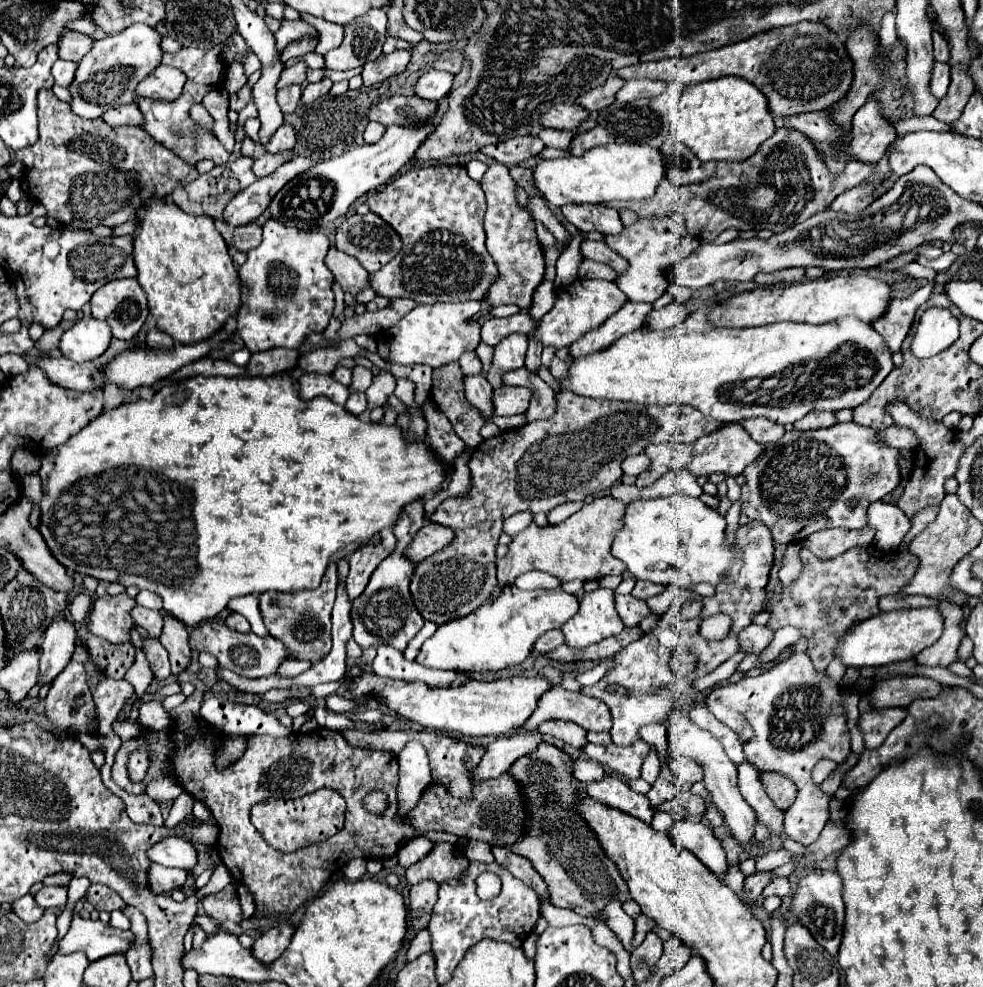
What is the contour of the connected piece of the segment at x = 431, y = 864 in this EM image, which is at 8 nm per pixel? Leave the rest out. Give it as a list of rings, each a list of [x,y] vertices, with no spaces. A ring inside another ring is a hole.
[[[435,844],[429,856],[407,868],[405,878],[409,886],[421,880],[433,880],[437,884],[459,884],[463,872],[469,868],[469,860],[457,852],[453,844]]]

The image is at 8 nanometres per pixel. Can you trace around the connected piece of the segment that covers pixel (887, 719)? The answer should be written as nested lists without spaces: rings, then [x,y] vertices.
[[[881,708],[861,712],[857,726],[863,732],[865,748],[867,750],[879,748],[889,736],[889,732],[905,720],[905,714],[907,714],[905,708]]]

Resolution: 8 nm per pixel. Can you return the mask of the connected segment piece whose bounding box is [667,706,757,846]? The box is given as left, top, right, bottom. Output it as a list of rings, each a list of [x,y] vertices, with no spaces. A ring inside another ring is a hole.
[[[677,706],[667,718],[667,738],[669,738],[669,754],[671,754],[671,758],[689,758],[689,760],[697,762],[703,768],[703,772],[705,772],[703,784],[705,784],[705,788],[707,788],[707,792],[711,796],[711,802],[715,804],[715,808],[719,812],[723,812],[725,824],[729,826],[733,836],[743,846],[751,846],[753,836],[755,836],[755,822],[757,822],[755,812],[743,800],[743,796],[737,790],[737,766],[729,760],[729,756],[725,754],[725,750],[721,746],[721,742],[717,738],[713,738],[707,730],[701,730],[699,726],[695,726],[681,706]]]

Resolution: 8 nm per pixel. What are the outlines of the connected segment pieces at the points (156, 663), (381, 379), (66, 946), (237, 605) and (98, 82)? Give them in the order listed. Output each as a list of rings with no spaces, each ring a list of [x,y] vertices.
[[[147,638],[145,640],[145,656],[151,664],[151,672],[157,680],[167,680],[171,676],[171,668],[169,668],[169,656],[167,650],[159,644],[159,640]]]
[[[381,372],[379,376],[373,378],[373,384],[365,390],[367,396],[367,410],[371,412],[377,406],[383,406],[387,402],[387,398],[393,394],[395,390],[395,378],[389,372]]]
[[[73,916],[71,928],[67,936],[59,942],[59,954],[85,952],[89,962],[111,954],[127,954],[135,934],[131,930],[117,930],[101,920],[85,920],[81,916]]]
[[[255,594],[237,596],[227,604],[227,608],[231,612],[237,612],[237,614],[245,616],[249,620],[249,624],[251,624],[251,632],[253,634],[265,634],[265,636],[269,634],[265,630],[265,626],[263,626],[263,620],[261,620],[261,614],[259,614],[259,598]]]
[[[133,24],[119,34],[93,42],[91,50],[77,64],[75,78],[69,84],[71,110],[77,116],[93,120],[107,112],[107,108],[117,108],[121,104],[133,102],[135,86],[139,84],[139,80],[143,80],[143,76],[147,76],[161,64],[163,52],[159,48],[159,42],[161,34],[147,24]]]

